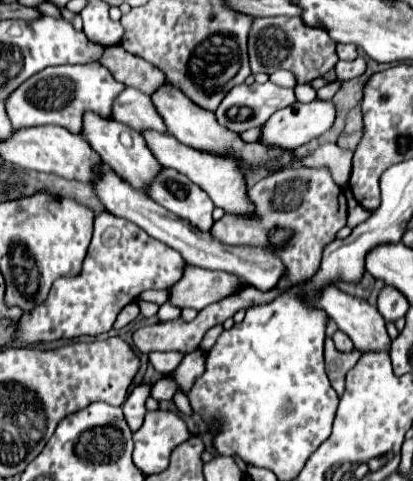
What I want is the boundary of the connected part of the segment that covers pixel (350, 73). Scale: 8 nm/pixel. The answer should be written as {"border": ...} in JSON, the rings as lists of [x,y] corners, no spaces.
{"border":[[[357,57],[355,61],[339,61],[335,65],[335,73],[337,73],[337,79],[341,79],[341,81],[355,79],[365,73],[365,59]]]}

